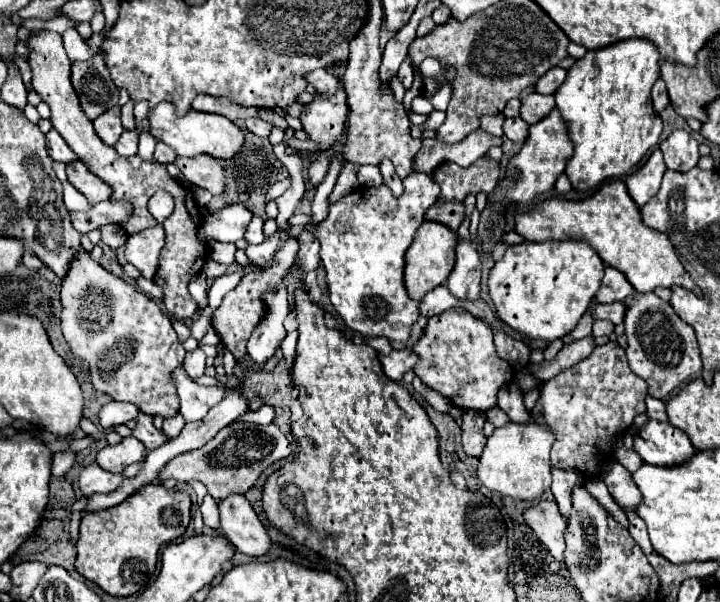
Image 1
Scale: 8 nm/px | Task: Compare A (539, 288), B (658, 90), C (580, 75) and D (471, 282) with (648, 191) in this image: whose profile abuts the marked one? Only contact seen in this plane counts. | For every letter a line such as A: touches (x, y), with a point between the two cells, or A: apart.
A: apart
B: apart
C: touches (632, 170)
D: apart

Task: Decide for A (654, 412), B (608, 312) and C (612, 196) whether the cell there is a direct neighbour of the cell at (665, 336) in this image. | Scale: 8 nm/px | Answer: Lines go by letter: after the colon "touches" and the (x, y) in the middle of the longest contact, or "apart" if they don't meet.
A: touches (657, 398)
B: touches (624, 313)
C: touches (646, 292)

